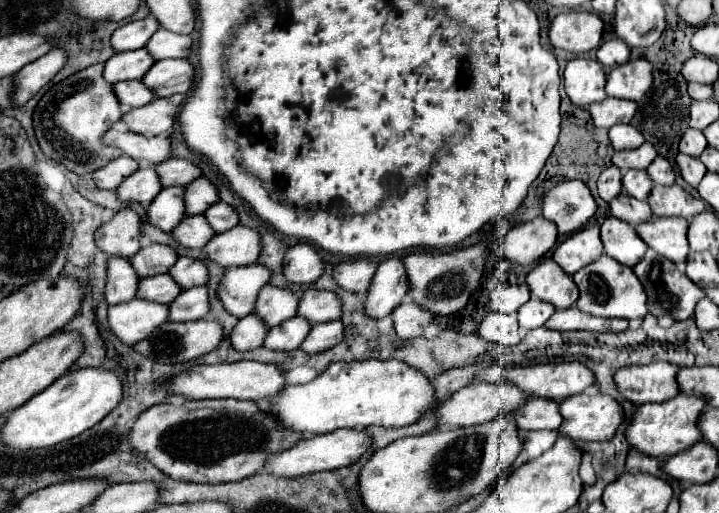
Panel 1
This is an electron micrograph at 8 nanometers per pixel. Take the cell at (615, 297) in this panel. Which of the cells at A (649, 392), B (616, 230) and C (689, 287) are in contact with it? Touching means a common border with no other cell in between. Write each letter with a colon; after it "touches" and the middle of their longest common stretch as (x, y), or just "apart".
A: apart
B: touches (617, 260)
C: touches (642, 288)

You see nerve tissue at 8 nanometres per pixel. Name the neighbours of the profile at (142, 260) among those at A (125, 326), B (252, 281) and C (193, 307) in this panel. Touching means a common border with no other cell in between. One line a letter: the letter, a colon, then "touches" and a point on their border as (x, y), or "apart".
A: apart
B: apart
C: apart

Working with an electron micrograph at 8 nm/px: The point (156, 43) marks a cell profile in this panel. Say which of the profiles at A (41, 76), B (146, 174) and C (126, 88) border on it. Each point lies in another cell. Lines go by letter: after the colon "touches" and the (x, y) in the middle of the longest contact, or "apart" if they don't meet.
A: apart
B: apart
C: apart

